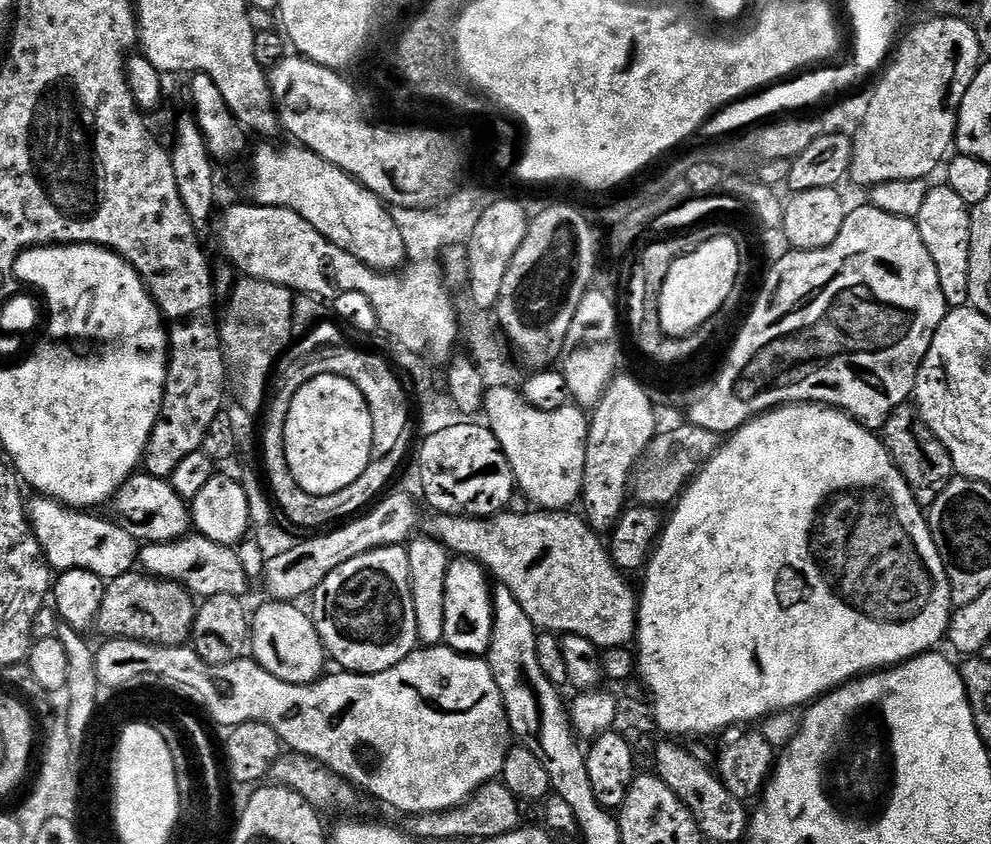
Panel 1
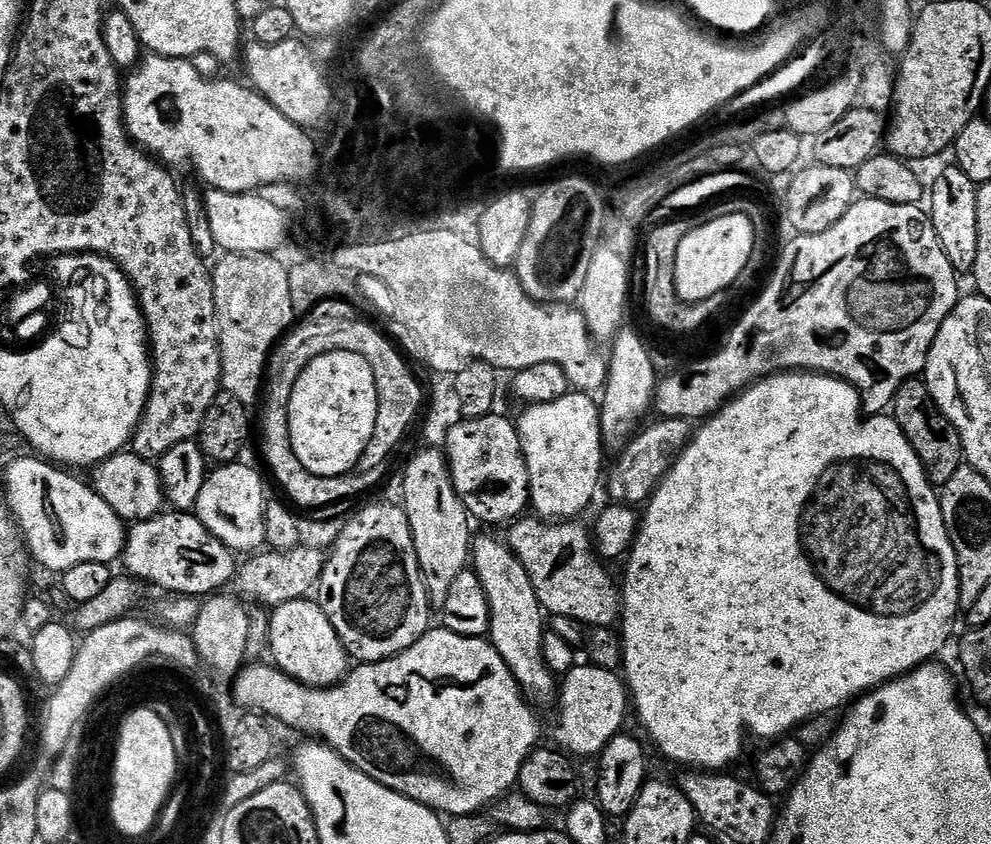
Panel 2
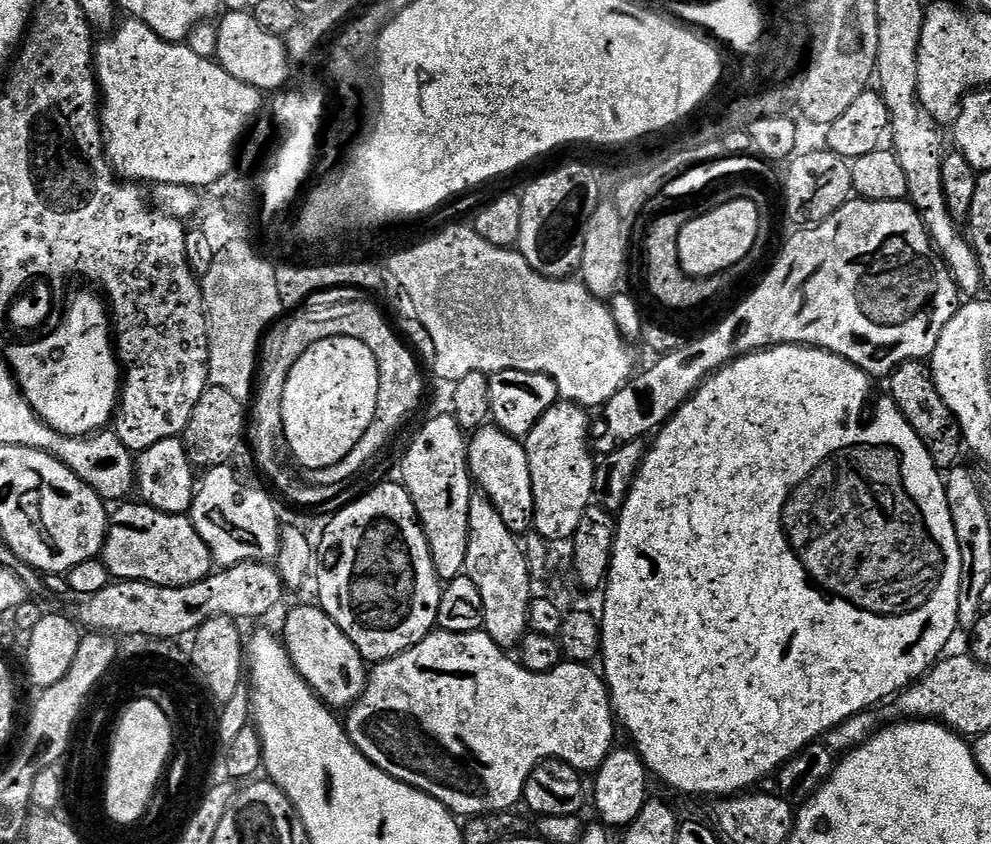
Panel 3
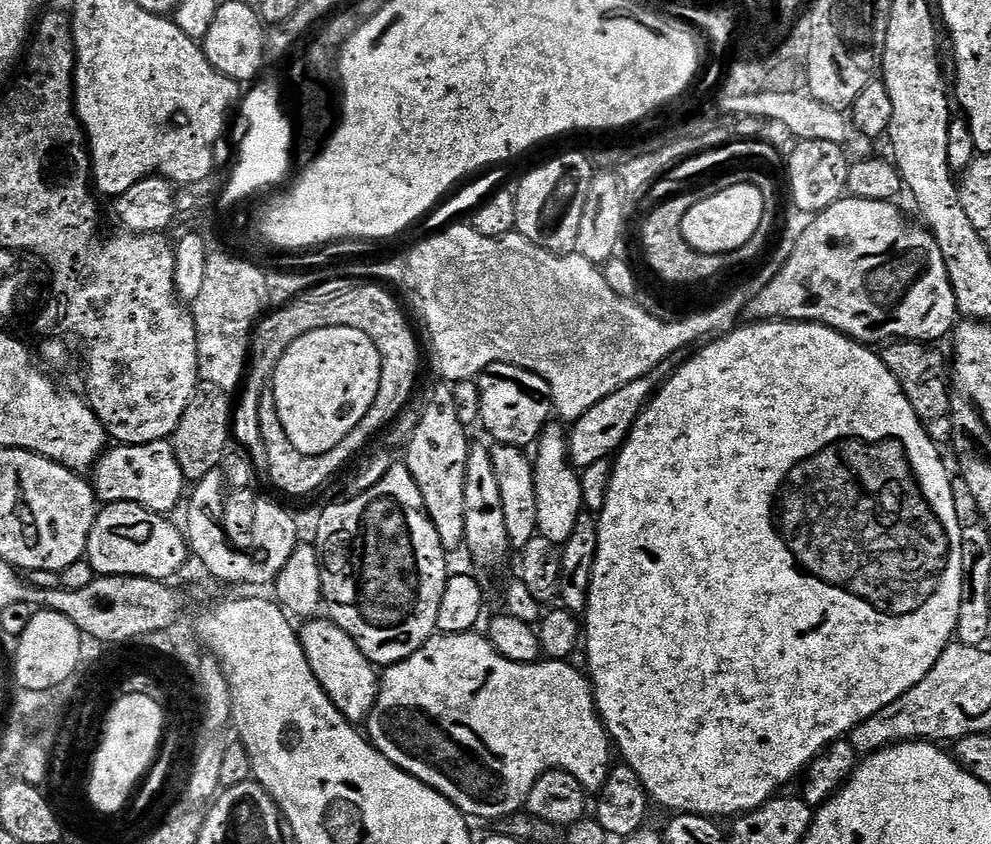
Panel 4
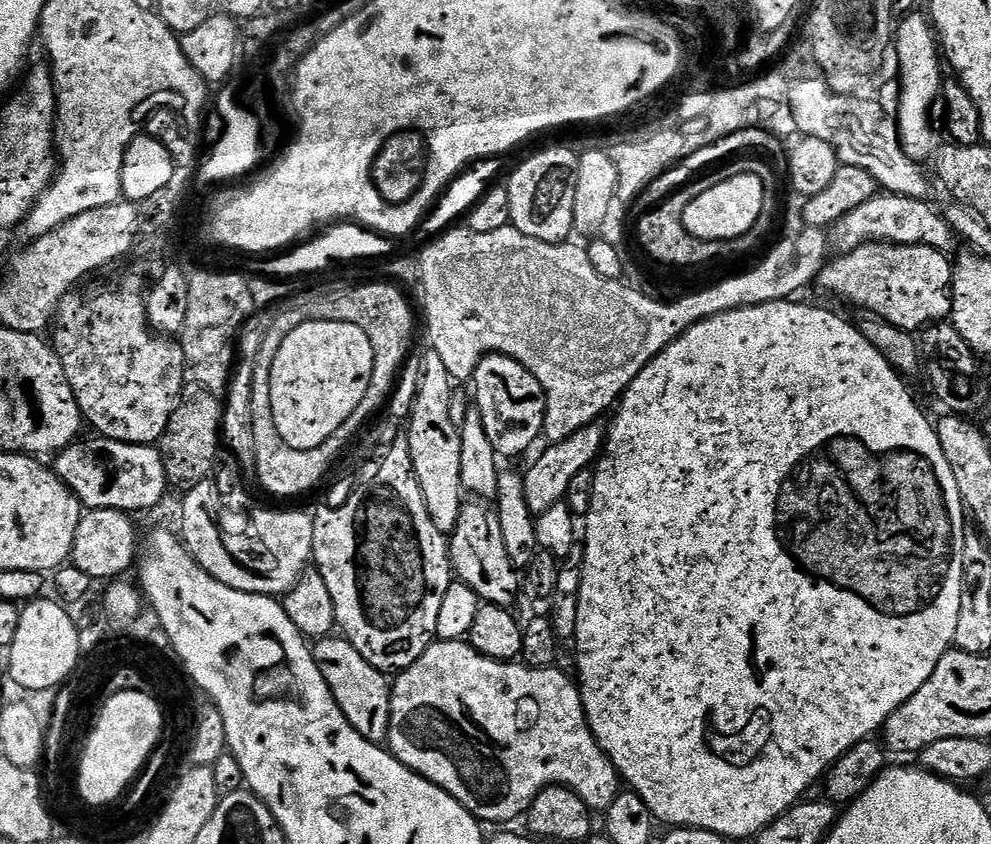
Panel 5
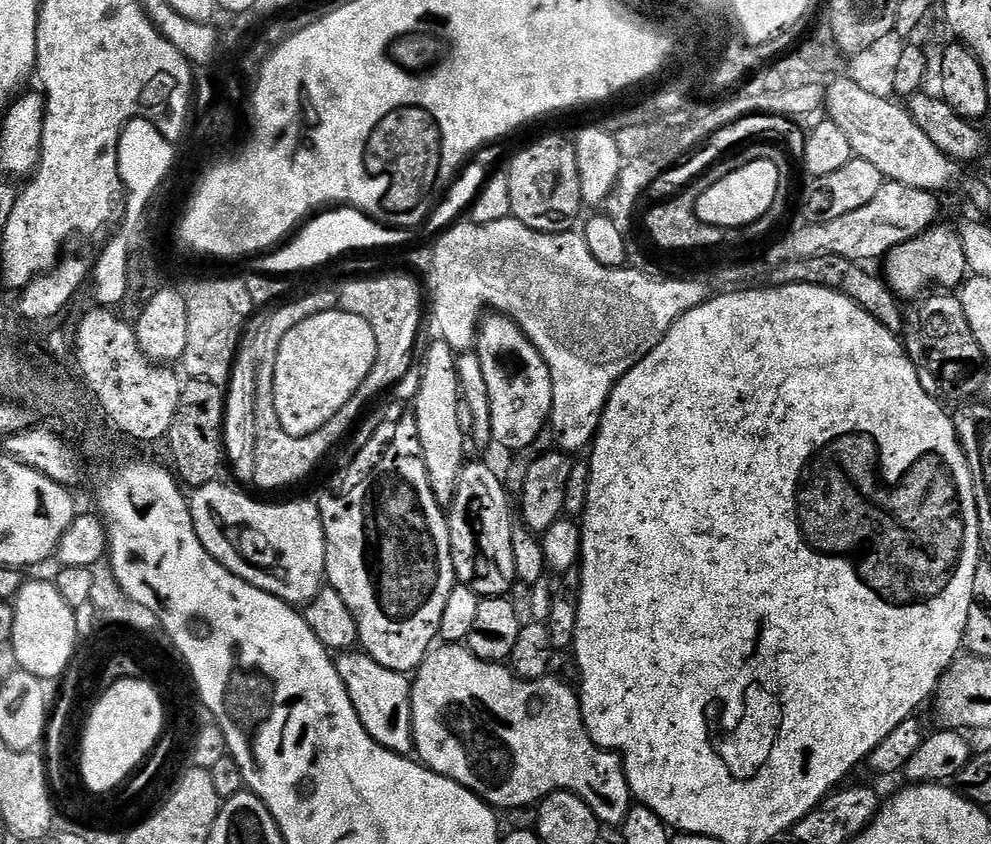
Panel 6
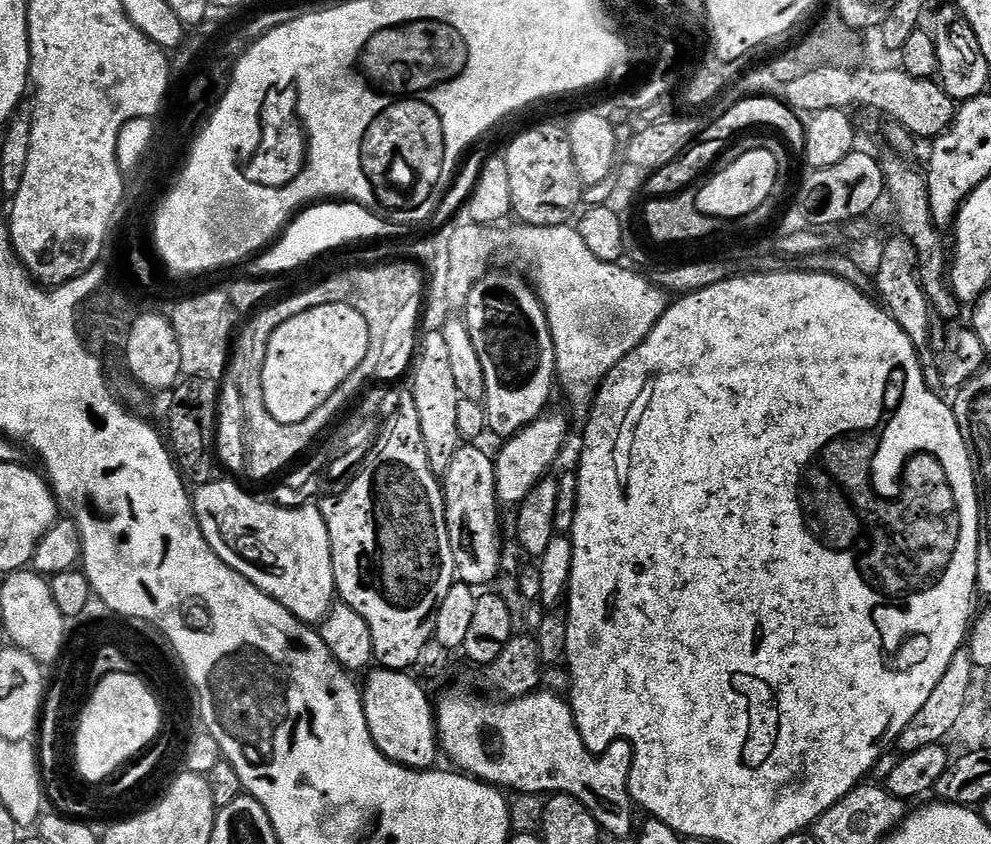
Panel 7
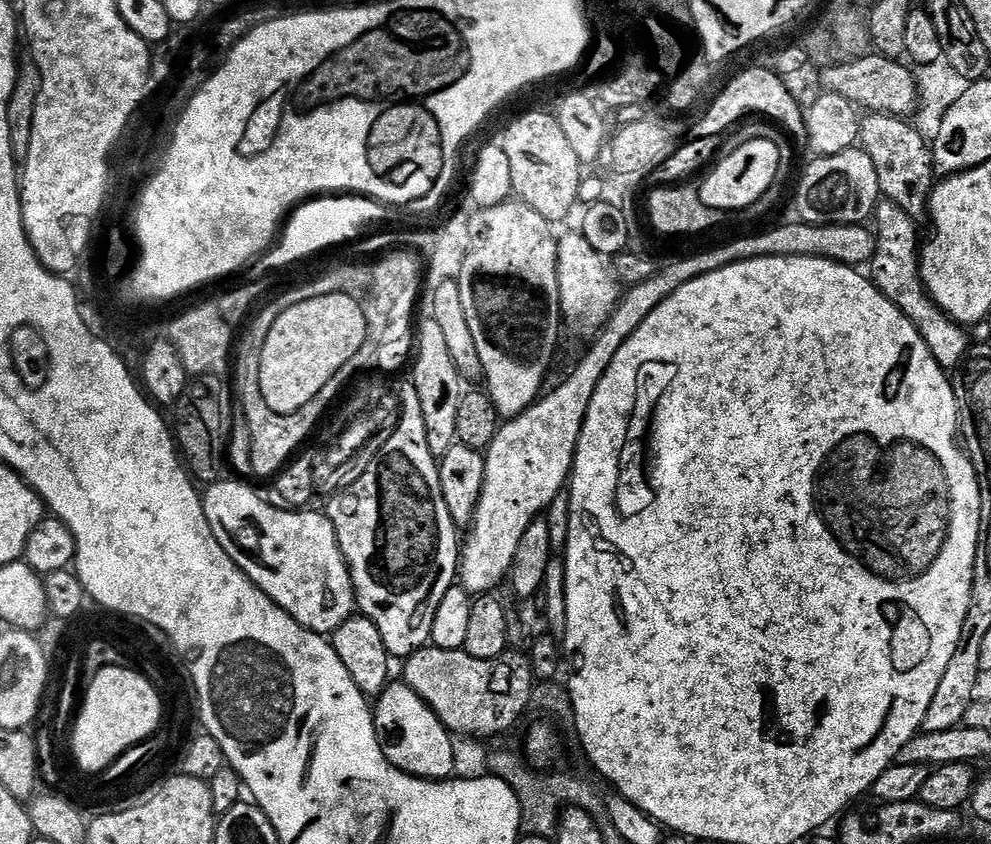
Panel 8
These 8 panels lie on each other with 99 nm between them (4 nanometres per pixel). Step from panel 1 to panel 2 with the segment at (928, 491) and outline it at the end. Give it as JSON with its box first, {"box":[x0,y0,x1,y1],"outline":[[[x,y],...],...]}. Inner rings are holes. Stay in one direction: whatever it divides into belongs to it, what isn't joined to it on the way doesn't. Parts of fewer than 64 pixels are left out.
{"box":[892,379,963,487],"outline":[[[923,379],[908,380],[897,390],[892,403],[892,417],[903,430],[907,445],[911,445],[915,454],[920,458],[934,487],[943,487],[957,470],[963,467],[961,436],[953,424],[938,412],[929,394],[928,385]]]}

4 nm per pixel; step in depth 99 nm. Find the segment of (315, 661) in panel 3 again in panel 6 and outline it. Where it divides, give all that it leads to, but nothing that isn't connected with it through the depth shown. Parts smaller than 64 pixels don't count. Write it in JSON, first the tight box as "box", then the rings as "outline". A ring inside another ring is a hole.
{"box":[335,650,413,756],"outline":[[[349,650],[335,657],[336,669],[354,702],[354,710],[364,729],[386,750],[399,756],[413,751],[412,742],[412,680],[403,672],[395,672],[370,658],[363,650]]]}

